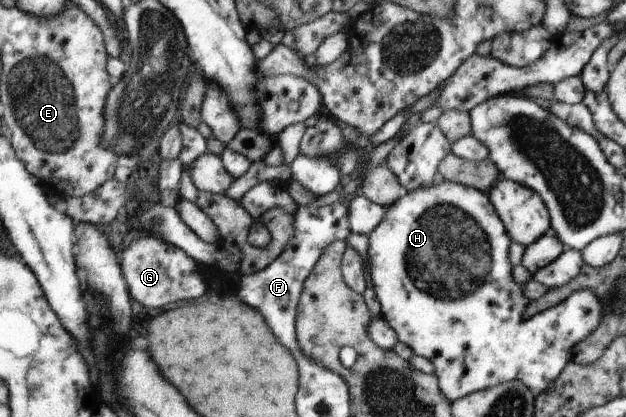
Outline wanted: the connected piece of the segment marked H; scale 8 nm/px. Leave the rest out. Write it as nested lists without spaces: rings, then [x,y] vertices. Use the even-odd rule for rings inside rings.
[[[435,178],[434,184],[429,187],[413,189],[406,193],[406,196],[396,200],[394,204],[387,206],[387,212],[383,221],[369,233],[369,247],[366,250],[370,261],[365,267],[369,267],[369,274],[373,281],[373,292],[375,298],[381,306],[380,316],[395,333],[397,341],[407,345],[411,352],[421,356],[431,362],[435,371],[433,374],[438,378],[438,387],[449,401],[460,400],[472,392],[491,388],[509,381],[521,381],[523,385],[530,390],[533,395],[546,392],[550,386],[553,386],[554,380],[566,365],[568,360],[569,349],[582,341],[597,327],[599,315],[601,315],[601,305],[599,305],[596,296],[588,289],[571,293],[566,299],[542,312],[530,317],[528,320],[521,319],[523,307],[525,307],[525,297],[521,295],[519,285],[511,279],[511,267],[507,258],[509,248],[509,237],[506,229],[502,225],[501,219],[498,218],[497,211],[491,206],[490,199],[486,193],[481,193],[477,189],[459,185],[454,182],[443,181]]]

